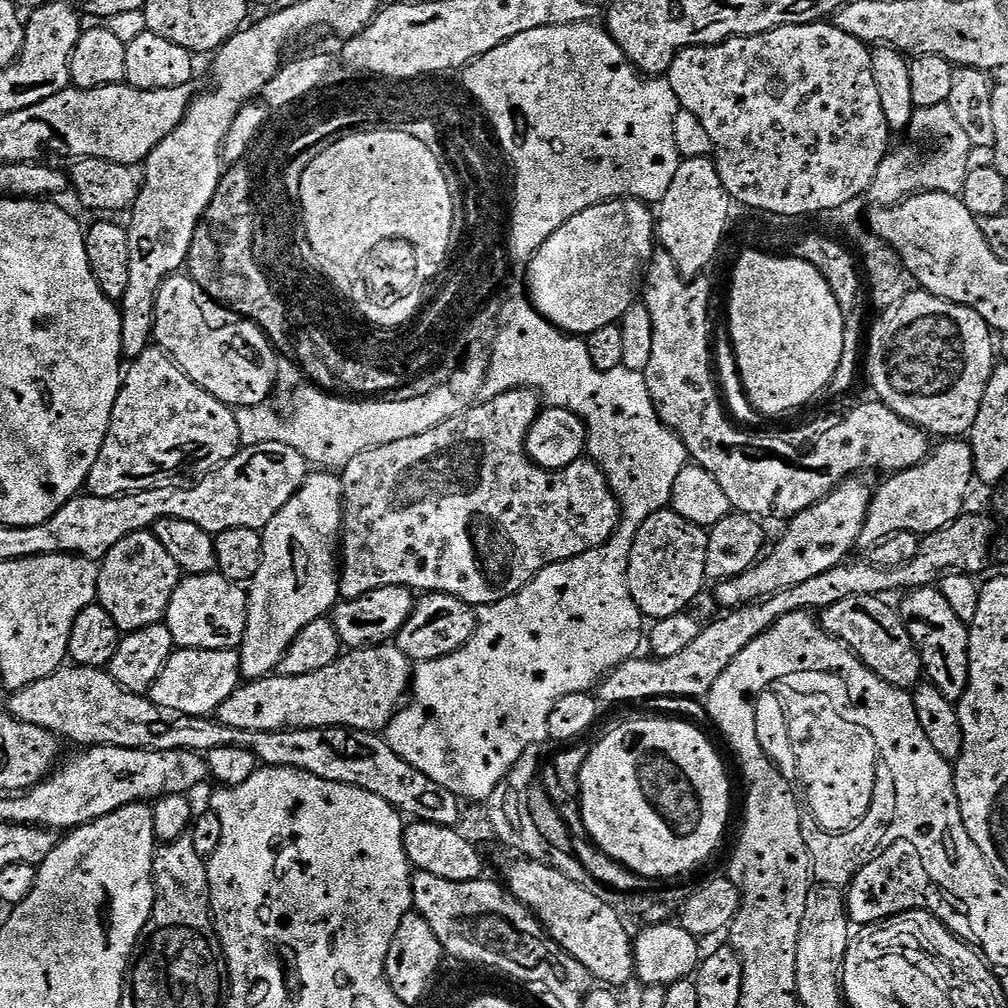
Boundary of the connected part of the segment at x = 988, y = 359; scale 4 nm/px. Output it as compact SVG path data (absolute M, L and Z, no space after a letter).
M923 290L912 291L901 304L897 304L895 308L881 316L884 317L873 328L871 325L866 336L866 380L868 376L873 390L876 391L875 399L890 410L894 410L894 414L898 414L903 420L908 420L917 428L924 429L925 433L931 434L933 437L936 435L940 436L936 438L960 438L971 433L974 418L978 418L978 410L982 406L982 394L986 394L986 386L992 377L992 370L998 363L996 352L992 349L993 329L989 328L988 323L974 310L970 310L961 304L951 304L949 300L931 296Z

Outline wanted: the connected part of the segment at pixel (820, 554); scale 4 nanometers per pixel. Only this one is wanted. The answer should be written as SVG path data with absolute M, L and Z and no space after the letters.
M863 479L845 480L829 496L819 500L812 508L799 512L787 521L784 537L750 570L730 580L721 580L715 585L716 600L724 610L739 608L741 604L753 604L765 596L798 586L818 574L826 574L834 566L849 559L848 551L857 545L860 531L866 522L868 507L872 501L873 489L863 484Z

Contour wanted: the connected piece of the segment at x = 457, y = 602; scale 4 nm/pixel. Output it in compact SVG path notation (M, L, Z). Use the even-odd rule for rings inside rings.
M444 592L425 593L413 603L410 618L406 618L402 630L394 637L394 643L413 662L440 660L464 648L476 632L476 618L475 609L457 596Z

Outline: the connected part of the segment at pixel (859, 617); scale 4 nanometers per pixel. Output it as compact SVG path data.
M851 595L834 606L823 609L818 622L828 635L847 645L878 678L895 688L915 689L925 675L913 639L900 618L899 611L885 603L883 597Z

